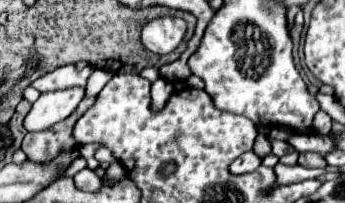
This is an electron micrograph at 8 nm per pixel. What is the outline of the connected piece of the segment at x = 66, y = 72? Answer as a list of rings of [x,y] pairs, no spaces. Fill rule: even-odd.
[[[67,64],[63,68],[57,68],[41,78],[37,78],[31,86],[39,92],[51,92],[51,90],[67,90],[75,86],[85,86],[87,78],[93,74],[93,68],[87,66],[83,70],[77,70],[73,64]]]

